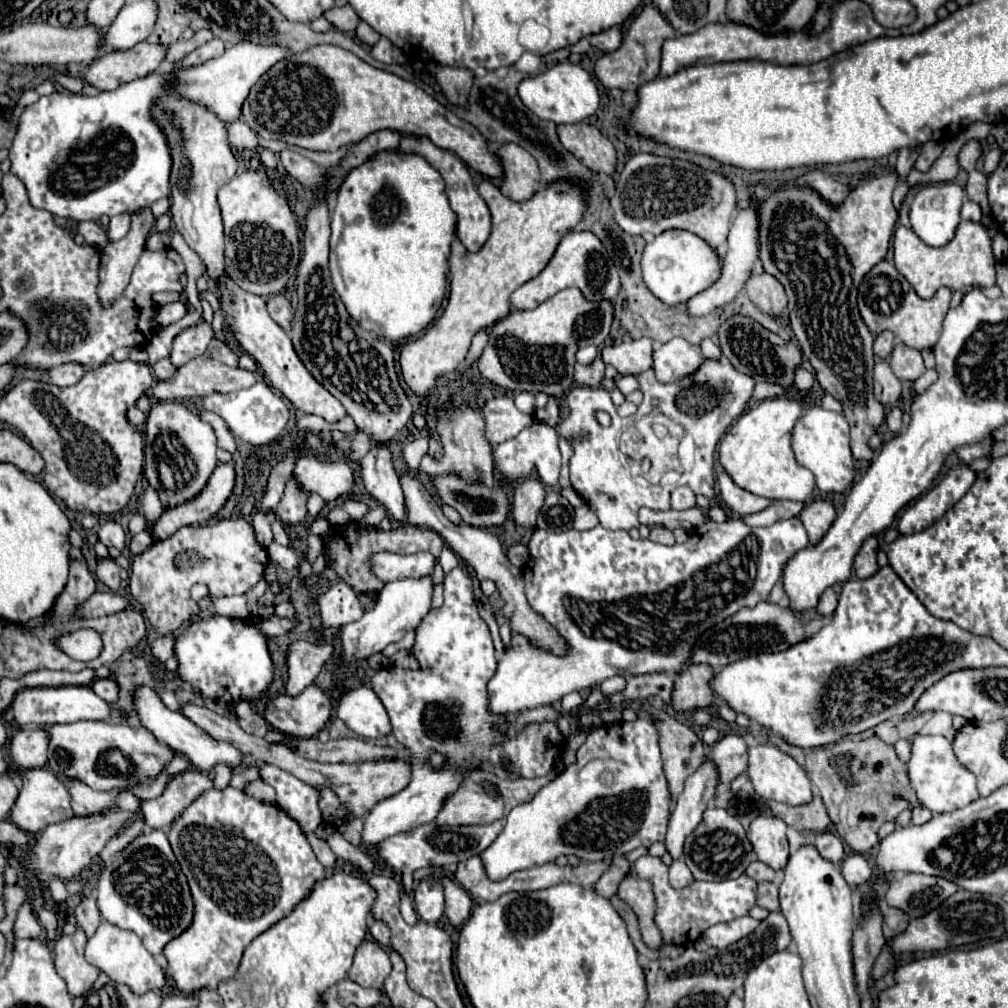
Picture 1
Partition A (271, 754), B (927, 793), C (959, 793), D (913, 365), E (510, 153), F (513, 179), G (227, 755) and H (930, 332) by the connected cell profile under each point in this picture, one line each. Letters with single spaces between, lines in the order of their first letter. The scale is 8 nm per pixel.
A
B C
D
E F
G
H

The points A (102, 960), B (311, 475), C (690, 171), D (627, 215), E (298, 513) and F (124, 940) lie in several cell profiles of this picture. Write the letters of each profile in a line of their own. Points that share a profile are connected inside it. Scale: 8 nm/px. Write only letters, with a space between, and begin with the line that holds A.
A F
B
C D
E

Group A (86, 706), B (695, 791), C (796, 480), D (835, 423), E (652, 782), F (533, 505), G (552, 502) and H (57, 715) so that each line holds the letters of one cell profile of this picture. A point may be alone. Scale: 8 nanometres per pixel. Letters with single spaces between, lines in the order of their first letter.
A H
B
C
D
E
F
G

